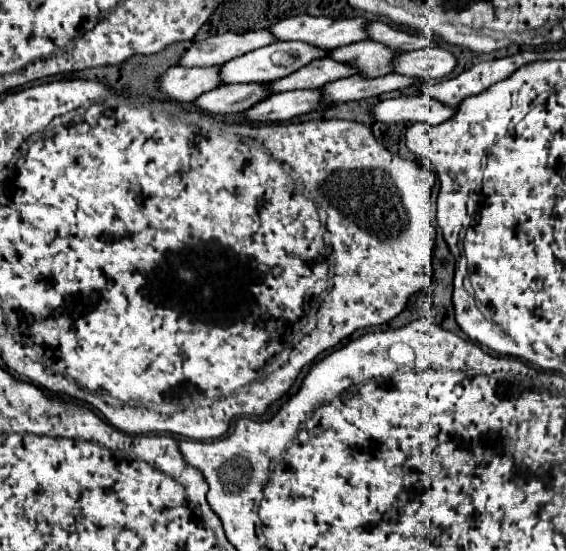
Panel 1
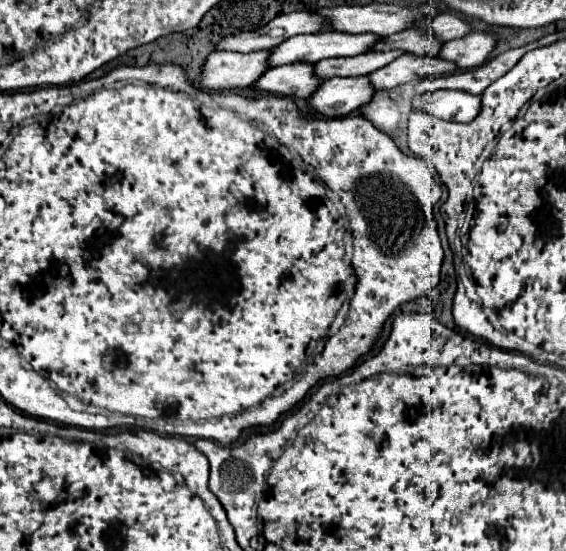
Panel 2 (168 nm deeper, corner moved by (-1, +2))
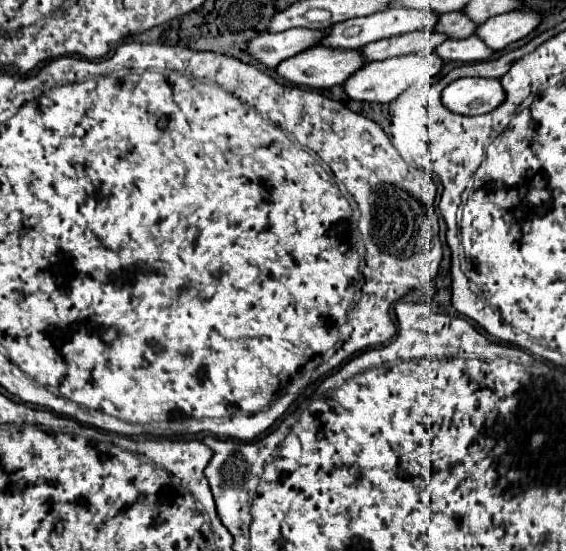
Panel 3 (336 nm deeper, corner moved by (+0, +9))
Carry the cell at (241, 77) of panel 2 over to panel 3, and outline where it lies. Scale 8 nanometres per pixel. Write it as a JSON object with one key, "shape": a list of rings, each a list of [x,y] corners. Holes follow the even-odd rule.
{"shape":[[[289,29],[281,33],[263,33],[247,41],[249,55],[263,63],[265,67],[273,69],[277,63],[313,47],[317,39],[323,37],[323,31],[309,31],[309,29]]]}

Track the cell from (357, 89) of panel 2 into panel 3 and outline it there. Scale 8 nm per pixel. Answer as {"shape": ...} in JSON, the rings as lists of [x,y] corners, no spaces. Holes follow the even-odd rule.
{"shape":[[[431,53],[431,55],[405,55],[405,57],[393,57],[393,59],[385,59],[385,61],[365,63],[361,69],[357,69],[349,77],[349,81],[343,83],[343,93],[353,101],[389,103],[419,77],[425,77],[425,81],[431,81],[441,71],[441,67],[443,67],[443,63],[435,53]]]}

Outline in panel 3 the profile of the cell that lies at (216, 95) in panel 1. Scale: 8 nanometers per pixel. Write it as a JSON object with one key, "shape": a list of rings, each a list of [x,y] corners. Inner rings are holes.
{"shape":[[[309,47],[277,65],[277,75],[295,85],[329,89],[341,85],[351,73],[363,67],[357,51],[331,51],[331,47]]]}

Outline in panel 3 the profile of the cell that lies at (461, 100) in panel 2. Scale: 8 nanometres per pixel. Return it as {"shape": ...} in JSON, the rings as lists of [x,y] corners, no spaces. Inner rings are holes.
{"shape":[[[465,77],[449,83],[441,93],[441,103],[459,115],[489,113],[505,99],[499,79]]]}

